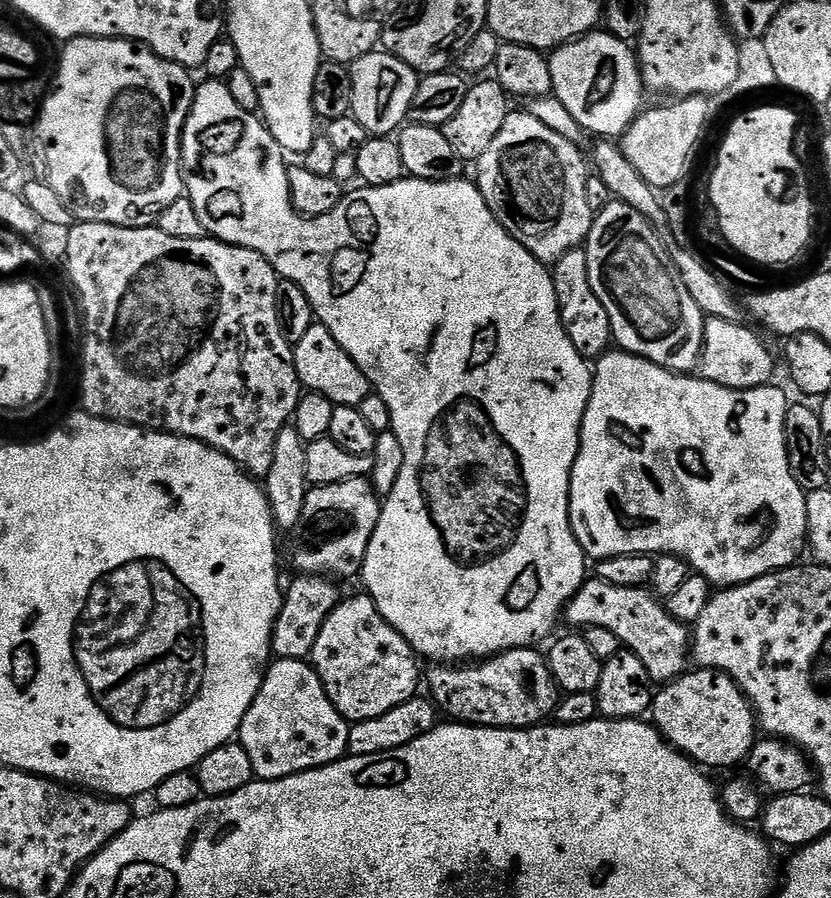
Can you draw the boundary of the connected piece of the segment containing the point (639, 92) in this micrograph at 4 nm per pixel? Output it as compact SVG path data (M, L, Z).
M593 30L578 40L569 40L560 45L547 57L550 78L552 79L552 92L570 110L570 115L578 121L585 133L592 132L596 138L620 138L624 131L640 115L644 104L644 91L646 85L640 71L640 61L633 45L627 40L619 40L617 36L611 36L606 30Z

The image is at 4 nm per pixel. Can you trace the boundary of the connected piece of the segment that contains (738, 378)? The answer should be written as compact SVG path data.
M705 319L704 351L698 372L703 379L727 388L762 388L772 376L772 356L768 348L748 328L732 320Z

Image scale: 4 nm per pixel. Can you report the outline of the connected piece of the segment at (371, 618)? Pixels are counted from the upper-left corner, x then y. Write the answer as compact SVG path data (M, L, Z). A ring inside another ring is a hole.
M359 594L341 599L322 622L322 628L318 630L318 636L312 646L310 663L315 668L320 684L323 686L330 702L349 722L378 718L378 714L386 714L386 710L394 710L394 706L402 706L402 702L413 699L417 695L416 687L422 684L422 668L418 663L418 657L412 651L406 638L398 634L378 614L376 604L367 594Z

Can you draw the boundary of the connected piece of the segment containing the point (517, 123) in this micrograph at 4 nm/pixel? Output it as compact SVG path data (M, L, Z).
M512 110L509 111L506 122L502 122L498 138L494 138L492 145L486 149L486 154L482 154L475 165L474 180L482 198L486 198L486 206L490 206L500 225L515 240L522 242L522 246L526 246L526 250L530 250L534 258L549 266L562 258L562 254L581 247L592 229L594 209L590 202L586 202L590 164L585 153L583 156L580 151L577 145L562 138L562 134L550 130L550 126L538 122L538 118L534 118L527 110Z

